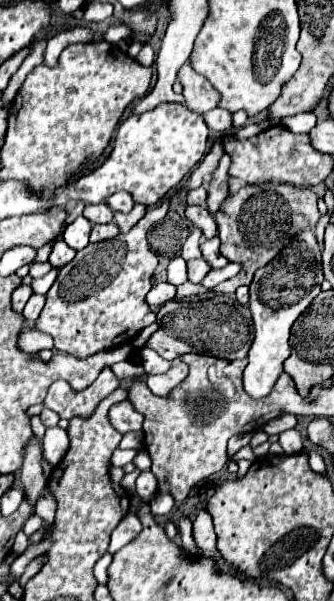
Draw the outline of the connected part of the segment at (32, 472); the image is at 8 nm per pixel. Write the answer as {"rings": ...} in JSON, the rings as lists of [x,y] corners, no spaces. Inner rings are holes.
{"rings":[[[35,437],[25,449],[25,459],[23,459],[23,467],[21,467],[21,479],[23,479],[23,489],[25,489],[27,497],[35,505],[41,489],[47,483],[47,477],[43,475],[43,469],[41,469],[41,447],[39,447]]]}

